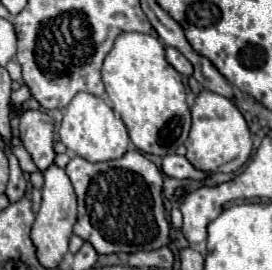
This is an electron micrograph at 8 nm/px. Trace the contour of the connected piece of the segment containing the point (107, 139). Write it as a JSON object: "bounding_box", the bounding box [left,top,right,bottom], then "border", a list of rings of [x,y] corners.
{"bounding_box":[58,93,130,163],"border":[[[78,93],[70,101],[58,133],[60,133],[60,141],[70,151],[74,151],[76,155],[80,155],[80,157],[84,157],[86,161],[92,161],[92,163],[120,159],[130,147],[128,131],[126,131],[122,119],[116,117],[114,111],[100,97],[94,97],[90,93]]]}

